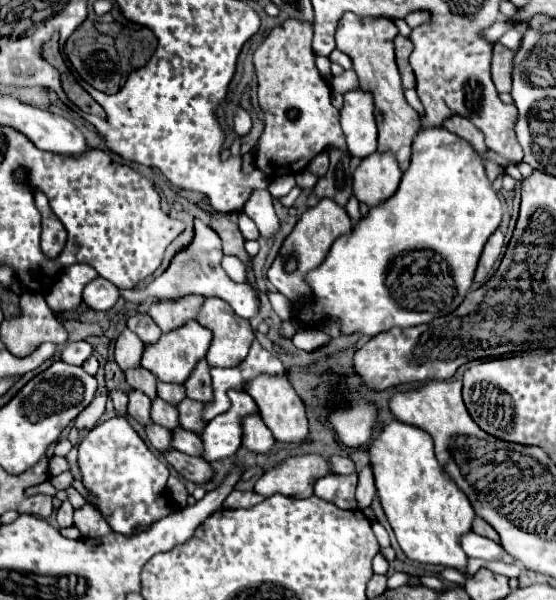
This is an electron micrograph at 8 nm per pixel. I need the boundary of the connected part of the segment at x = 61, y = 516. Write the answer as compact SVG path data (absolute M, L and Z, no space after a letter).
M65 500L65 502L61 504L61 508L57 510L57 522L59 522L61 528L73 526L73 506L71 506L67 500Z

